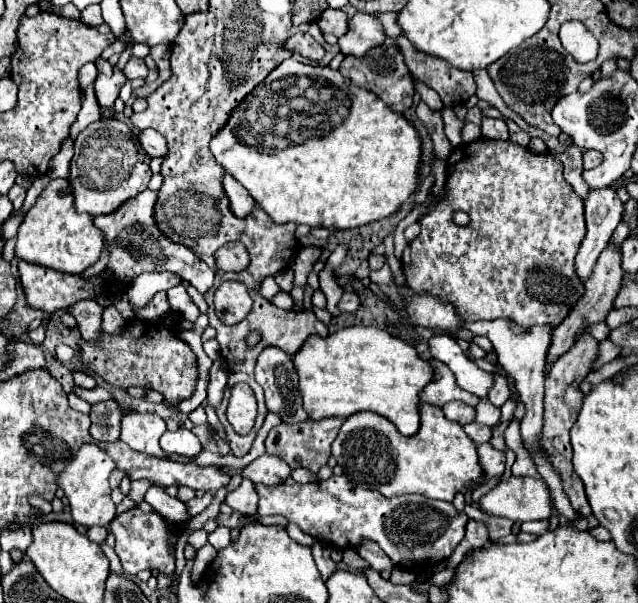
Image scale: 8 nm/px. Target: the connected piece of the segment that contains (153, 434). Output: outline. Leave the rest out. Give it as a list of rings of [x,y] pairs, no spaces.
[[[130,413],[122,417],[122,435],[120,439],[128,443],[132,449],[148,453],[158,459],[174,459],[178,463],[192,463],[194,457],[170,455],[160,447],[160,437],[166,433],[166,423],[158,415],[140,415]]]

